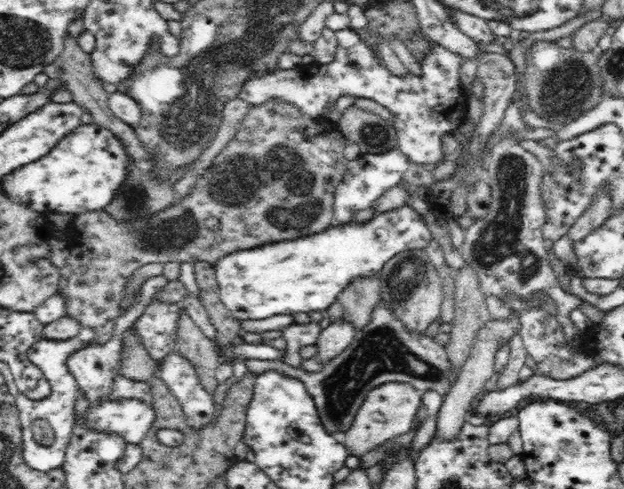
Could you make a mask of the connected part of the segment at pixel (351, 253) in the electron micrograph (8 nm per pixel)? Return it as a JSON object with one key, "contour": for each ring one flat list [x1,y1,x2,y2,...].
{"contour":[[405,205,378,213,371,221,360,225,329,226,301,241,281,241,234,251,214,264,220,300,237,320,323,312,353,279,378,275,383,265,397,253,424,249,431,239,424,218,413,207]]}

